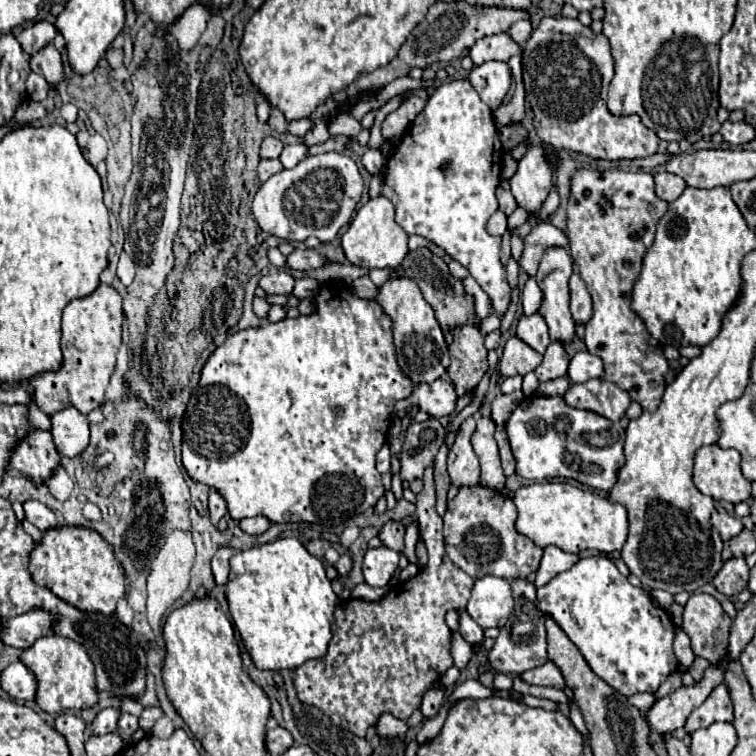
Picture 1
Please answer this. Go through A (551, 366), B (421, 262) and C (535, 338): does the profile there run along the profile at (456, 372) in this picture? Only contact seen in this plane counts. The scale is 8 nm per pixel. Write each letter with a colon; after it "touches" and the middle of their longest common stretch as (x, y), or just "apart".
A: apart
B: touches (465, 323)
C: apart

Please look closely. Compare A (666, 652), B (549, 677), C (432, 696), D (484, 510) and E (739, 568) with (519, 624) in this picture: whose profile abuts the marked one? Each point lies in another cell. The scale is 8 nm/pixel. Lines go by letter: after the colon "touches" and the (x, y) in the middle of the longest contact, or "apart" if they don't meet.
A: touches (538, 604)
B: touches (534, 667)
C: apart
D: touches (517, 578)
E: apart

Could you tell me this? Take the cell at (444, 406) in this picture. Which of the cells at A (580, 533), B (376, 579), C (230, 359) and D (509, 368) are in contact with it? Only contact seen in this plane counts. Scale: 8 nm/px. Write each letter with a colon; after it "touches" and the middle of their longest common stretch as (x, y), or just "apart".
A: apart
B: apart
C: touches (402, 399)
D: apart

